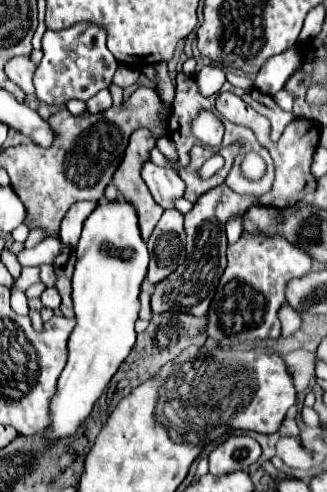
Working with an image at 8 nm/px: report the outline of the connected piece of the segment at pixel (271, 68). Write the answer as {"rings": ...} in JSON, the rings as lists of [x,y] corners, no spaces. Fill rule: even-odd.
{"rings":[[[294,45],[290,49],[286,49],[280,55],[270,57],[270,61],[266,61],[266,65],[262,65],[262,69],[258,71],[258,77],[254,81],[256,89],[262,89],[262,93],[270,93],[272,97],[284,89],[286,81],[292,77],[292,73],[302,67],[304,63],[304,53],[300,45]]]}

